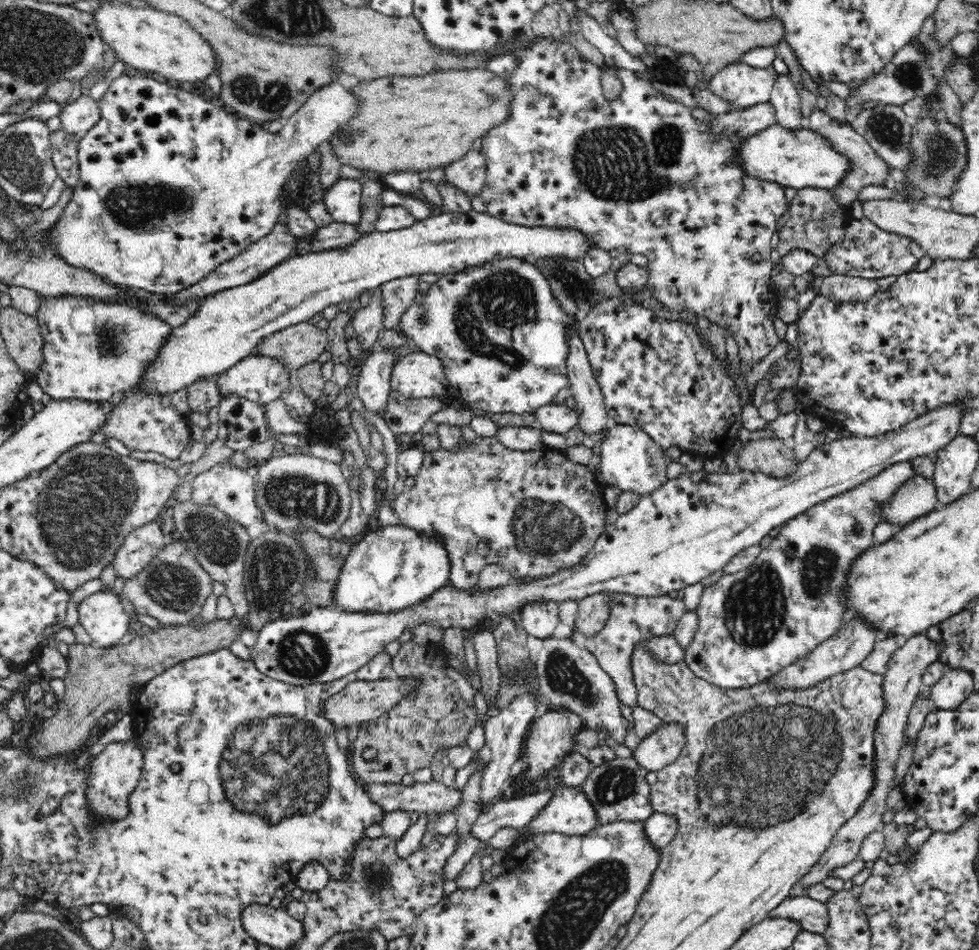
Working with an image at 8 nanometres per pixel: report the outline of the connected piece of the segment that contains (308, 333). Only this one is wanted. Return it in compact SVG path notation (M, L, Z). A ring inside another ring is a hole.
M306 321L274 332L256 349L261 356L278 358L289 370L296 371L314 363L328 343L327 332Z

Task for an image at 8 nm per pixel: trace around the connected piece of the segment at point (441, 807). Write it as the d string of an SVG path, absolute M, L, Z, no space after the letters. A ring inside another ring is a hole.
M442 781L414 782L406 786L400 783L366 783L364 789L384 811L414 811L438 816L454 811L460 805L461 792L454 787L447 787Z

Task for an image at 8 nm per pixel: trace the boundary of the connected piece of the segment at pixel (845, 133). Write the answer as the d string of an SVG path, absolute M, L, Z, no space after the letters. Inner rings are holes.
M816 108L809 116L809 120L805 122L805 127L818 132L822 137L828 139L829 143L832 144L840 154L851 158L849 174L846 175L846 178L844 178L838 188L833 189L836 202L850 205L854 200L858 200L858 193L865 186L874 185L888 187L894 185L891 181L890 167L887 162L874 152L874 149L868 144L868 141L864 140L860 134L857 134L851 128L851 125L840 125L838 121L830 119L826 111Z

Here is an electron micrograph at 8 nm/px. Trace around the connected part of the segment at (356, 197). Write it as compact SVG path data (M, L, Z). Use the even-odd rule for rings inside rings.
M341 177L326 190L322 201L334 221L358 224L361 194L362 180Z

